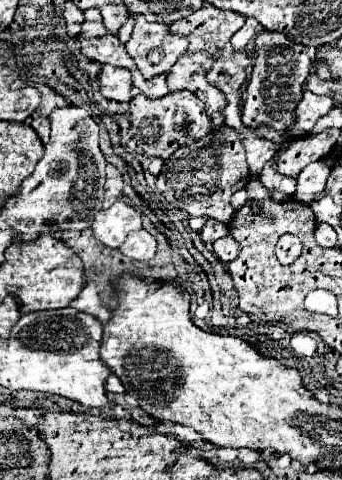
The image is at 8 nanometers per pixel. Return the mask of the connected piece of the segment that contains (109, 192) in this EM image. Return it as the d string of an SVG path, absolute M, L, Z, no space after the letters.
M106 164L106 184L104 184L104 208L110 208L122 194L122 174L116 166Z

